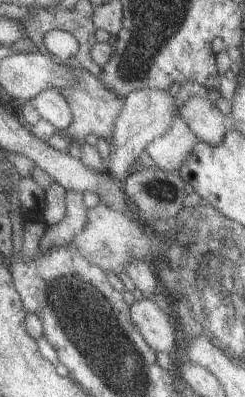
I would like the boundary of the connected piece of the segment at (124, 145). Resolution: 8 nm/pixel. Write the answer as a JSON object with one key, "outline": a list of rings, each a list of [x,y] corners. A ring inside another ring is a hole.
{"outline":[[[141,89],[133,91],[123,99],[123,107],[119,109],[119,115],[115,117],[111,137],[107,139],[109,143],[109,155],[103,161],[103,171],[111,175],[117,183],[123,183],[133,167],[139,167],[139,153],[145,151],[145,145],[161,137],[169,125],[171,119],[177,115],[177,107],[171,103],[173,97],[167,91],[157,91],[157,89]]]}

